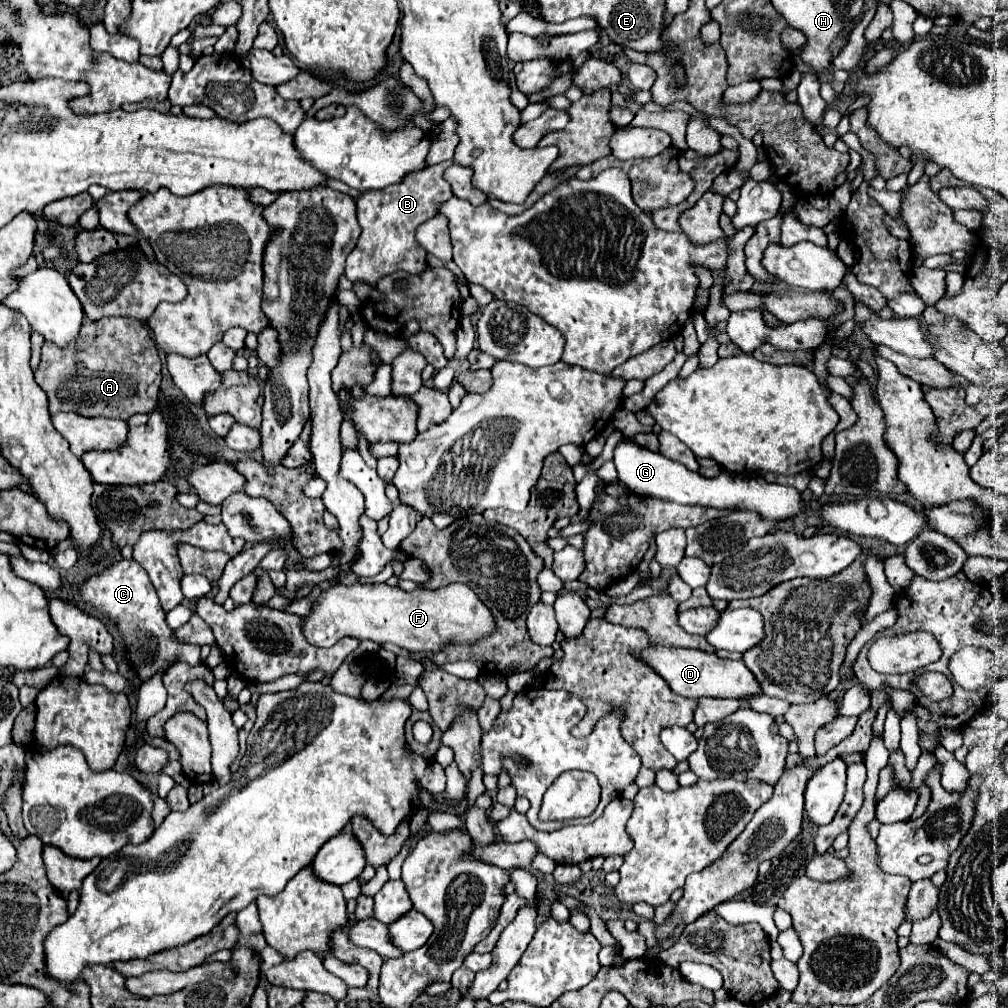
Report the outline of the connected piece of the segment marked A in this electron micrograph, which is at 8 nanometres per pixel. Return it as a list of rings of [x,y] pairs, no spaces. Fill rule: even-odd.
[[[117,316],[101,318],[97,322],[83,324],[81,338],[69,348],[57,348],[53,342],[45,342],[41,348],[41,364],[35,370],[35,382],[47,394],[51,414],[75,412],[89,418],[105,416],[129,420],[133,414],[151,414],[155,410],[161,384],[161,360],[149,330],[139,320]]]

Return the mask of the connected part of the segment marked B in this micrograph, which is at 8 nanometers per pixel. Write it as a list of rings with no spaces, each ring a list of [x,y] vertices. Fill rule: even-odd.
[[[453,160],[441,162],[437,166],[427,166],[421,172],[413,172],[413,176],[405,176],[401,184],[391,184],[381,190],[367,190],[357,200],[357,220],[361,226],[361,236],[357,246],[347,256],[345,276],[351,282],[363,280],[371,286],[385,274],[405,270],[419,274],[425,270],[425,250],[415,240],[415,230],[425,220],[437,214],[437,206],[451,196],[451,186],[443,180],[443,172],[451,166]]]

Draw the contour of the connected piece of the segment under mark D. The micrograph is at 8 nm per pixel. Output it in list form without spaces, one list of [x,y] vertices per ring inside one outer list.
[[[653,646],[639,654],[655,672],[659,672],[669,688],[685,698],[701,698],[701,696],[713,696],[713,698],[735,698],[743,700],[745,696],[757,696],[761,692],[761,684],[757,684],[757,678],[753,678],[753,672],[745,666],[743,660],[727,660],[719,658],[705,650],[687,650],[687,648],[661,648]]]

